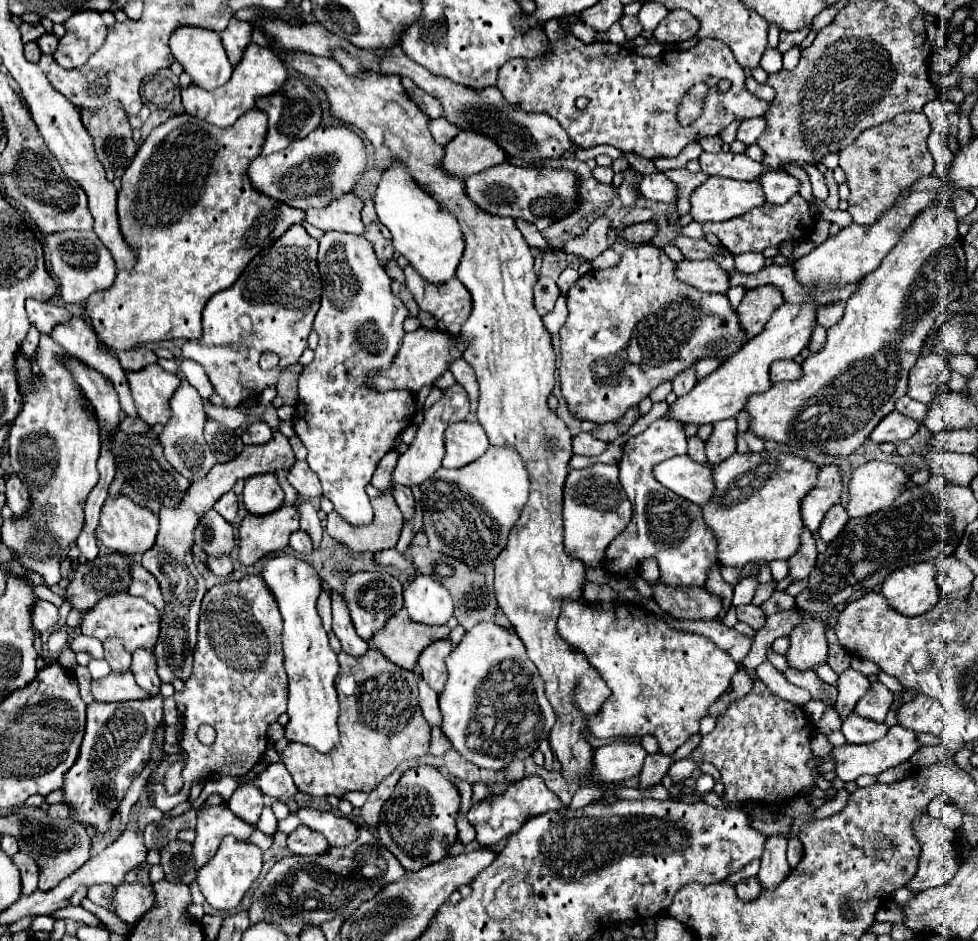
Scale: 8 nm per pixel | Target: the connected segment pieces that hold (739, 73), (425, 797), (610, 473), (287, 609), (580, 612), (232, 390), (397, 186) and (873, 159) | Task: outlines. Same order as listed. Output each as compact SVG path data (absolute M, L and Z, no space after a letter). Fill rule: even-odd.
M564 28L564 36L550 40L550 46L542 56L506 62L498 72L496 86L510 104L520 106L526 112L546 112L556 118L578 149L610 144L622 148L622 152L634 152L654 160L660 156L676 156L688 142L716 136L734 120L762 116L768 104L746 90L744 78L744 70L738 66L734 54L716 38L704 38L686 52L668 50L662 56L644 58L620 44L584 44L570 28ZM720 78L732 82L732 88L726 94L716 92L716 82ZM696 82L708 86L702 118L682 128L676 122L676 106L688 86L694 86ZM578 96L590 100L584 110L574 104Z
M418 766L406 770L392 796L386 800L378 822L378 840L398 858L408 870L420 870L446 856L446 848L456 842L456 812L460 808L458 788L450 778L442 776L432 766Z
M592 464L582 470L570 470L564 484L564 544L570 554L586 566L604 564L604 552L614 536L630 522L632 504L618 482L618 466Z
M278 554L270 558L262 572L262 580L278 602L284 630L282 630L282 646L286 656L286 672L288 672L288 716L286 738L290 742L302 742L306 746L316 748L318 752L330 752L338 742L338 698L334 690L334 678L340 672L340 664L336 654L328 644L326 630L322 628L322 620L316 610L316 600L322 592L322 578L314 570L312 564L294 558L290 554Z
M566 600L558 618L558 634L572 648L586 654L586 658L612 690L612 696L604 702L604 708L592 718L586 718L588 730L596 738L652 734L658 738L660 750L664 754L674 754L678 746L698 732L700 718L708 714L708 706L730 686L730 678L734 670L738 670L738 664L708 638L692 632L678 632L664 620L632 602L612 600L586 604L578 600Z
M302 224L290 226L272 246L262 250L258 256L252 258L252 262L244 268L244 274L234 282L234 286L218 292L204 308L202 312L202 326L204 334L200 340L184 342L182 356L198 362L212 386L214 392L220 394L226 402L226 406L234 408L240 406L244 400L256 398L266 386L254 386L262 378L262 370L258 366L258 358L262 352L270 350L280 356L278 370L292 366L298 362L302 352L308 348L308 334L312 332L312 320L320 308L320 292L322 292L322 280L316 266L316 252L318 252L318 240L312 238ZM240 316L248 316L248 320L240 320Z
M394 162L392 168L382 174L374 202L380 222L392 232L394 250L402 254L426 282L442 284L454 278L458 258L462 258L464 250L460 226L448 210L442 210L438 202L428 198L428 194L412 182L400 162Z
M904 112L890 122L864 130L846 150L840 152L840 168L848 176L850 198L848 212L856 224L872 226L886 210L890 210L898 196L918 178L934 172L934 158L926 146L930 122L920 112Z

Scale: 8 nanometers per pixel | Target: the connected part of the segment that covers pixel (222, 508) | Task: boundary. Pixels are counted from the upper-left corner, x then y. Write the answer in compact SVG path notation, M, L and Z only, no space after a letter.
M230 490L226 494L222 494L216 504L214 504L214 510L226 520L226 522L234 522L236 518L236 512L238 512L238 504L236 504L236 494Z

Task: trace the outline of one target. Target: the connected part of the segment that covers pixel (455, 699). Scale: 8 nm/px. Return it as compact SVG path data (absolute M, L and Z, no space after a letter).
M494 622L476 624L468 630L462 642L446 658L448 682L438 694L438 704L442 712L442 734L450 740L452 748L468 762L488 768L502 770L512 760L526 760L538 750L540 740L548 738L554 726L554 710L544 694L542 678L538 678L536 666L530 662L522 640Z

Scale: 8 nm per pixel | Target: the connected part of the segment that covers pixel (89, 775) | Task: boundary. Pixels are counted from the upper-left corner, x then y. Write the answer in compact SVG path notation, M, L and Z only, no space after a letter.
M156 694L144 700L128 700L102 704L92 702L86 712L86 732L78 762L70 768L64 782L66 804L74 808L72 818L84 826L94 826L102 832L108 830L108 820L126 794L132 778L144 768L150 758L154 730L162 722L164 696Z

